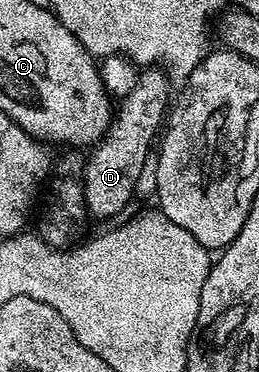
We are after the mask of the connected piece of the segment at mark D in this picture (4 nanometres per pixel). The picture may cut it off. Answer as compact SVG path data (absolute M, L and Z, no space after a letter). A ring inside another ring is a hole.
M144 67L139 70L132 90L119 98L112 124L105 131L103 139L91 146L89 153L92 154L84 161L84 206L93 218L112 217L131 203L136 193L136 184L144 173L148 152L151 149L153 152L154 142L170 112L172 89L173 82L169 81L165 70Z

